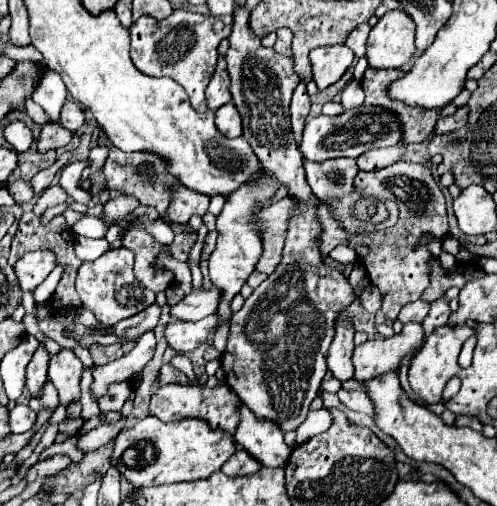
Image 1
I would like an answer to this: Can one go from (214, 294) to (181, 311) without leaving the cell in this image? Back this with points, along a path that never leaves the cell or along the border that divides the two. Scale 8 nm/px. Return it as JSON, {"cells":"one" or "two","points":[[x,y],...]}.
{"cells":"one","points":[[195,312]]}

